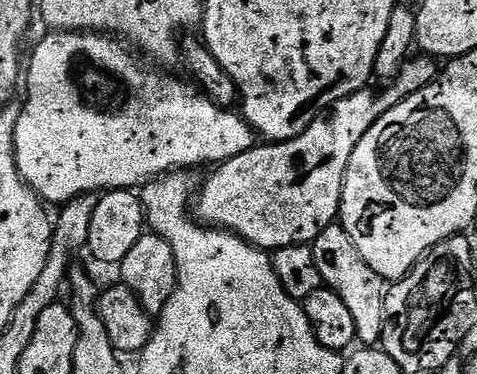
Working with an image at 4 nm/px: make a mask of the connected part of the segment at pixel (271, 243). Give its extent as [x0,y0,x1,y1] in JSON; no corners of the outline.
[193,54,433,250]

